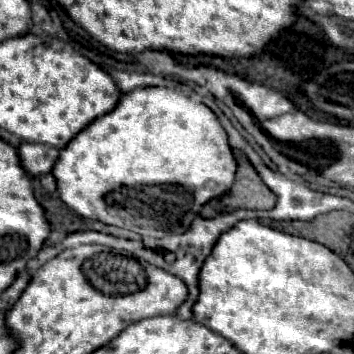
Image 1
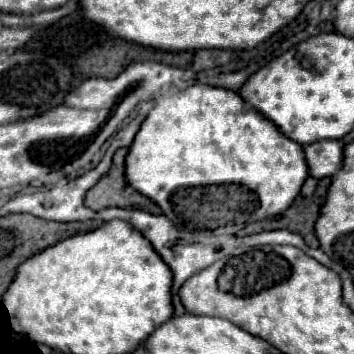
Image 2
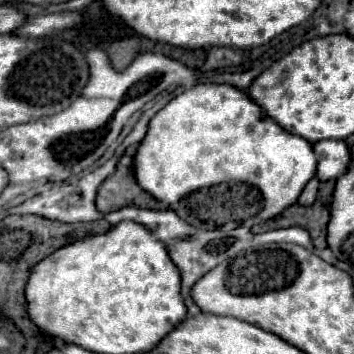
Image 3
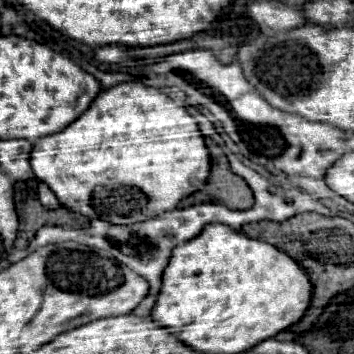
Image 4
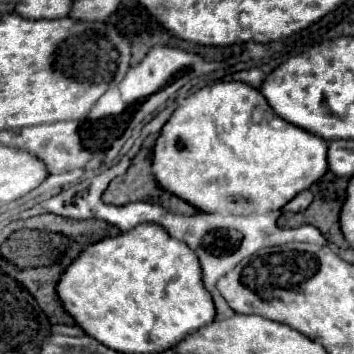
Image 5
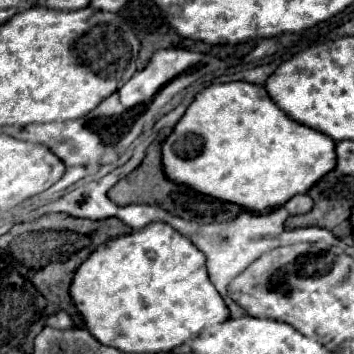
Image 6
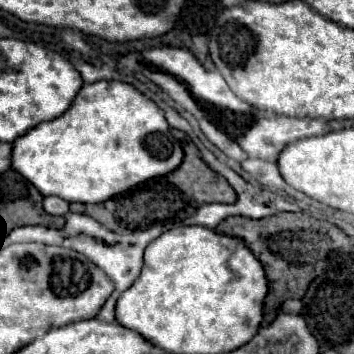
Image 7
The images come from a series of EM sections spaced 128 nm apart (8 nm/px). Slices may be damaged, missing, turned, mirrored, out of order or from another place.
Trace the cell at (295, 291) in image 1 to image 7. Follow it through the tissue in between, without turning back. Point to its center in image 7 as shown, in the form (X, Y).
(199, 292)

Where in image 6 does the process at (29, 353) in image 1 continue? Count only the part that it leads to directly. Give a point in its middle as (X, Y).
(317, 288)

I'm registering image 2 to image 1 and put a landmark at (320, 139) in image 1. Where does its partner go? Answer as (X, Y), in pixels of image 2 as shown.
(33, 139)

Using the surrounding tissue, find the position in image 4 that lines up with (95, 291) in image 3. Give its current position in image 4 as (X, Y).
(258, 291)

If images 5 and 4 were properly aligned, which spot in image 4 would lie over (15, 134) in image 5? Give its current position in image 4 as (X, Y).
(338, 134)

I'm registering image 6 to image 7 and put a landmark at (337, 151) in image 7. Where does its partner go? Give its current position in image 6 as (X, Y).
(16, 151)

